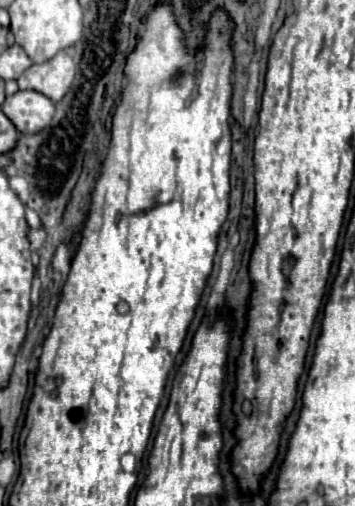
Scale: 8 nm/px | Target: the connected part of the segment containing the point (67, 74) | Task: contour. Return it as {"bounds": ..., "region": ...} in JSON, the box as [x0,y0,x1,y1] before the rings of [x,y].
{"bounds":[18,50,76,102],"region":[[[62,50],[54,58],[42,64],[32,64],[18,78],[18,86],[20,90],[42,92],[44,96],[52,98],[52,102],[58,102],[70,90],[74,74],[76,74],[76,64],[66,54],[66,50]]]}

